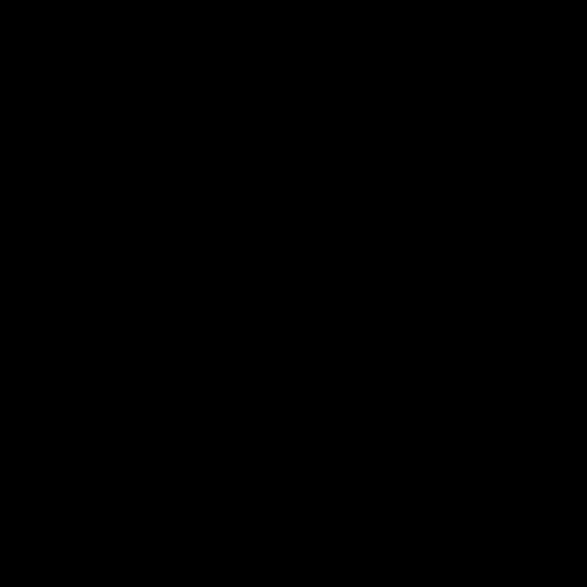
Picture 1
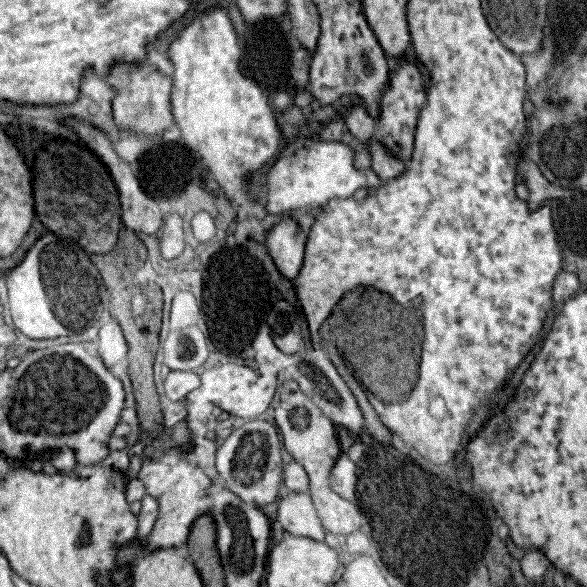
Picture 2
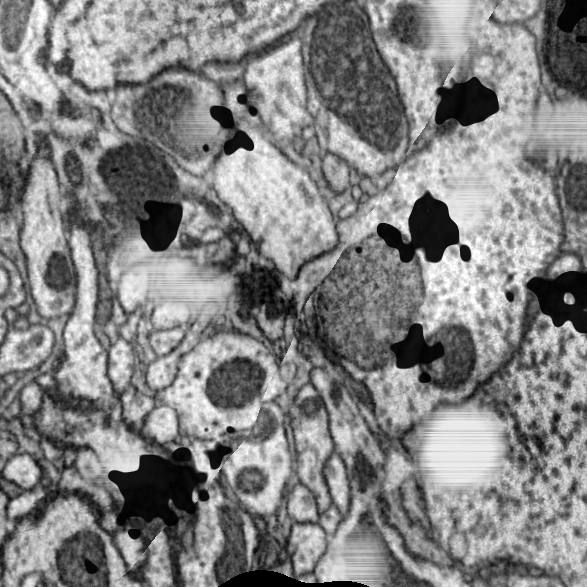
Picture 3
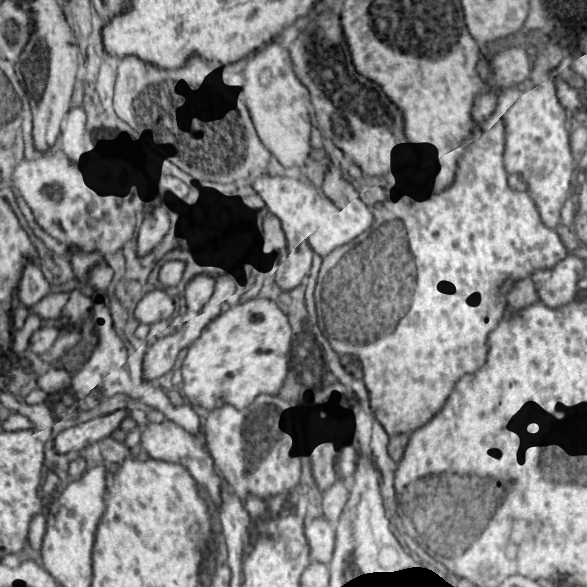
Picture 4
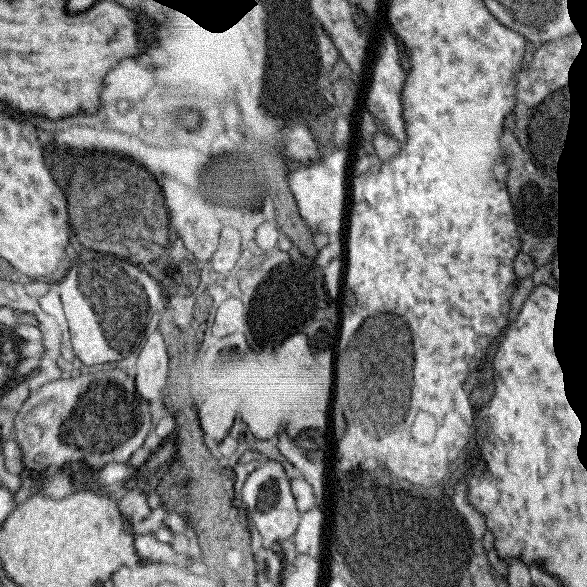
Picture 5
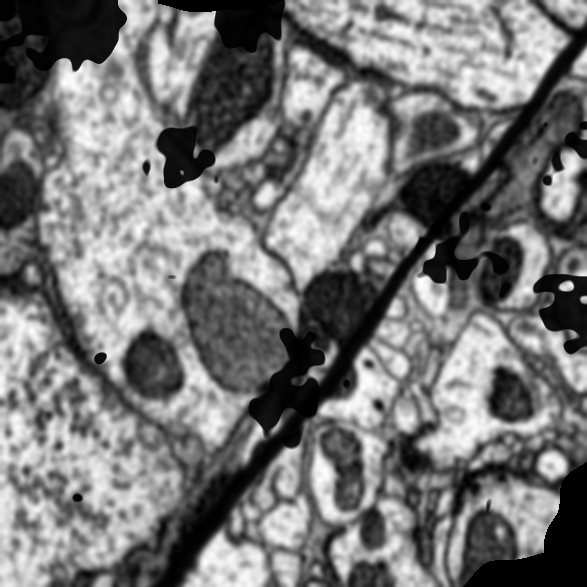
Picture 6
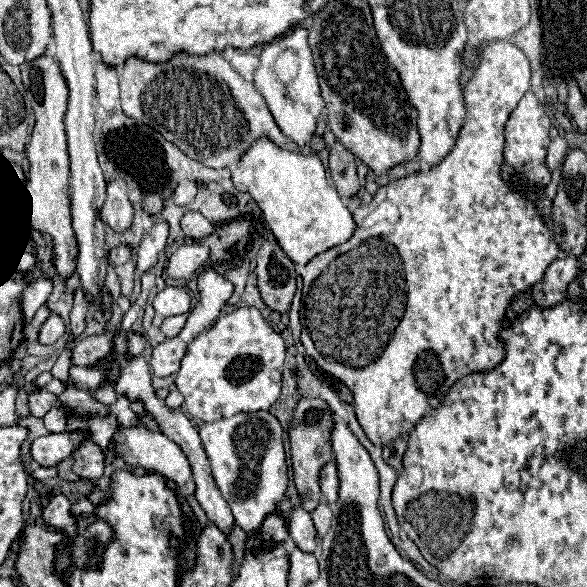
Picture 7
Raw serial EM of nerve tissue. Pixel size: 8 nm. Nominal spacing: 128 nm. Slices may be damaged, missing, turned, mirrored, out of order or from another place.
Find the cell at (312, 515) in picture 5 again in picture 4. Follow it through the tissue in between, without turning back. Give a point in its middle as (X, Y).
(316, 578)

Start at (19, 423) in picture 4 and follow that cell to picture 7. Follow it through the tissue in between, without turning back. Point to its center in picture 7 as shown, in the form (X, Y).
(55, 421)

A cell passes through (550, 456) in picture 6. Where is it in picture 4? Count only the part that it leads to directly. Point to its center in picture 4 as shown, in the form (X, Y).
(75, 439)

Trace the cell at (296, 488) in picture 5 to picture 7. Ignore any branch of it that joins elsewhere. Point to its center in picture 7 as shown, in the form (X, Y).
(304, 534)

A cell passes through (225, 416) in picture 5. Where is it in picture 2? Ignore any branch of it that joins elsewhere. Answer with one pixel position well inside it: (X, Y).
(180, 383)

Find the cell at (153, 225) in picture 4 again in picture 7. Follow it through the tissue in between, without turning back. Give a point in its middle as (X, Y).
(156, 239)

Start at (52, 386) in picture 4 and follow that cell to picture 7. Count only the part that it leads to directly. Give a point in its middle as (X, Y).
(90, 350)

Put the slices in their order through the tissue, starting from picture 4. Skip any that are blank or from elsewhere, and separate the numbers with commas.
4, 7, 3, 6, 2, 5

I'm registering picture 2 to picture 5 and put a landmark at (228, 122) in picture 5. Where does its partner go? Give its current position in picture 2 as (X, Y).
(183, 115)

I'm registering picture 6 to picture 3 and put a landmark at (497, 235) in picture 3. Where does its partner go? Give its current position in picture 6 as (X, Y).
(103, 237)

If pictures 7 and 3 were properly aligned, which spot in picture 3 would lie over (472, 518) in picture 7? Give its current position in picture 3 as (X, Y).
(482, 504)

